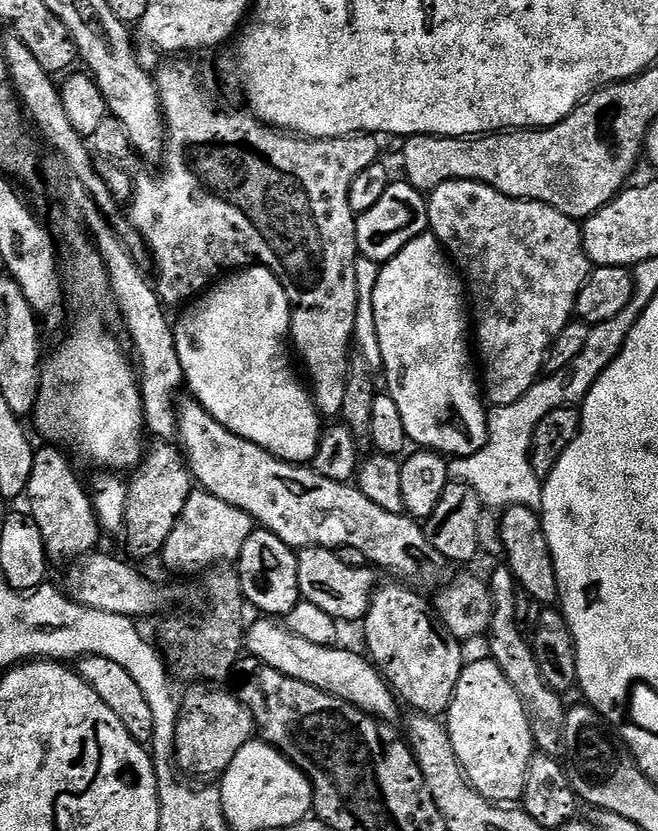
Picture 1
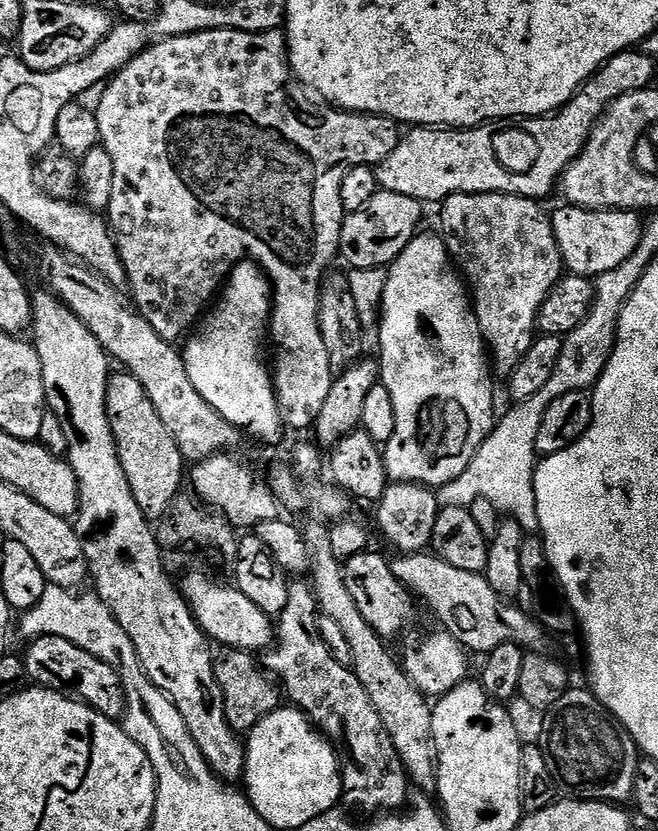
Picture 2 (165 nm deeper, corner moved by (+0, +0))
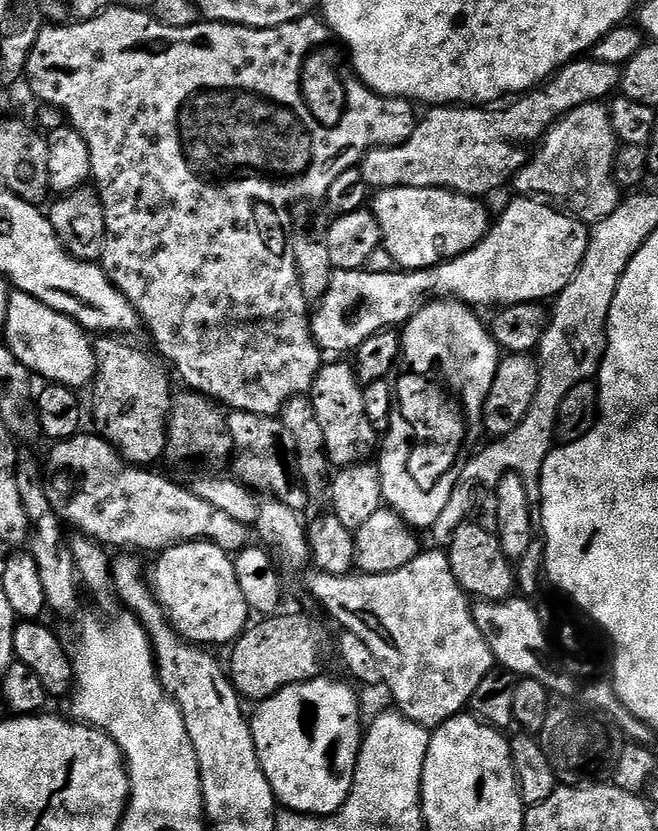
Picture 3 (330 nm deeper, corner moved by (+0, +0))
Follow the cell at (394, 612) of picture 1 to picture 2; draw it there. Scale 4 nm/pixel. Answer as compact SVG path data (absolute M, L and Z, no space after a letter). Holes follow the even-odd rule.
M372 551L359 552L354 554L354 558L343 561L344 582L346 591L350 594L350 598L354 598L362 618L370 622L370 626L378 635L391 638L407 630L408 623L412 620L411 602L413 603L414 597L394 574L389 557Z

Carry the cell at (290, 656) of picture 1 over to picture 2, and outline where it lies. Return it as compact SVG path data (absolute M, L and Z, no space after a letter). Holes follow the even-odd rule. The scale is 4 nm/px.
M192 570L189 573L189 576L184 580L184 584L182 583L182 595L188 601L188 607L192 610L192 617L195 618L196 623L199 624L200 629L204 631L209 641L216 643L217 640L217 645L225 648L241 648L244 652L253 654L259 653L259 648L268 650L273 647L273 617L265 614L258 606L254 606L254 602L250 602L250 598L246 598L246 594L242 594L239 588L235 586L219 588L218 585L212 584L213 577L211 575L205 574L200 570Z

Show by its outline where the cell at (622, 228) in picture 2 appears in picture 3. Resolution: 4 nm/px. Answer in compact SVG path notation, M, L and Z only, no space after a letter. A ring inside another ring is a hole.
M539 198L515 199L505 206L504 213L497 220L495 217L488 229L488 235L476 247L452 260L445 260L443 264L435 264L433 268L391 270L392 272L368 272L369 270L355 268L333 271L326 294L311 313L312 337L316 339L321 353L355 353L356 348L362 346L366 338L370 338L370 334L378 334L384 328L399 329L433 300L454 299L477 309L488 308L491 304L507 306L555 301L560 292L570 286L572 275L586 258L589 225Z

